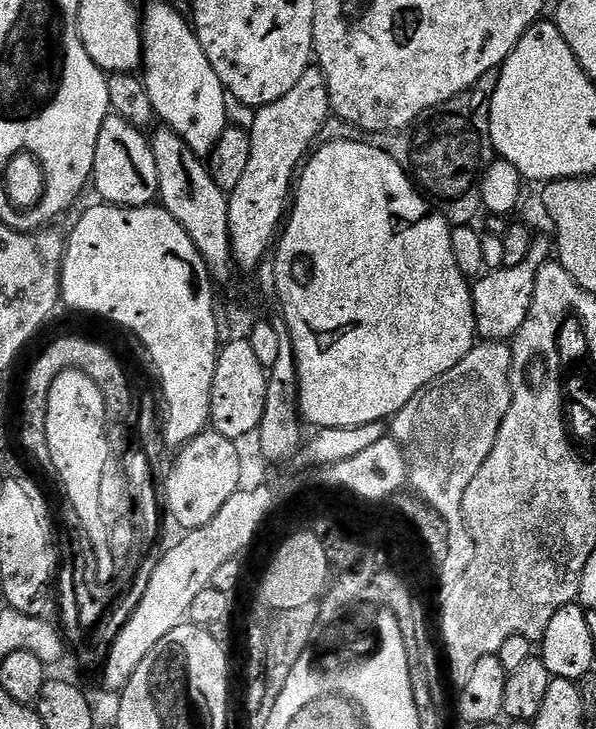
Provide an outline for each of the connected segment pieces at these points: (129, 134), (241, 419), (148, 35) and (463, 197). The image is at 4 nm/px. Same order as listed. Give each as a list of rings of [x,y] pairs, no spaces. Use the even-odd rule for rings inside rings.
[[[109,114],[98,130],[98,146],[94,150],[91,187],[101,201],[116,204],[119,208],[147,208],[157,203],[158,166],[154,162],[151,139],[141,129],[130,126],[126,118]]]
[[[246,338],[232,340],[219,349],[214,370],[214,386],[212,387],[212,419],[211,427],[218,434],[233,442],[240,442],[243,436],[257,431],[262,422],[262,414],[266,410],[266,394],[268,393],[268,372],[258,362],[254,349]]]
[[[152,4],[142,12],[142,31],[144,33],[144,54],[142,57],[142,79],[146,86],[146,94],[150,94],[150,102],[154,102],[154,110],[159,123],[168,127],[194,154],[201,158],[212,155],[223,132],[229,127],[228,104],[230,97],[224,90],[224,83],[214,74],[214,66],[210,66],[210,58],[206,58],[206,50],[202,50],[202,42],[198,42],[196,30],[176,8],[168,4]]]
[[[475,85],[462,95],[450,98],[439,108],[429,108],[420,117],[415,129],[412,153],[406,159],[410,175],[453,226],[471,225],[472,219],[482,212],[480,178],[494,159],[490,138],[491,101],[488,90],[480,90]]]

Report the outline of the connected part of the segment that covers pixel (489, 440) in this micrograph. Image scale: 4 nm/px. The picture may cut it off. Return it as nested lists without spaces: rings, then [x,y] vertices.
[[[480,342],[476,347],[454,366],[454,370],[446,370],[438,378],[434,378],[402,410],[398,410],[390,420],[390,436],[403,448],[408,461],[408,479],[411,491],[420,497],[448,523],[449,532],[456,532],[456,540],[452,544],[468,544],[464,540],[464,511],[462,498],[466,498],[466,486],[474,479],[474,474],[482,470],[482,462],[490,458],[490,450],[494,450],[494,442],[498,438],[498,430],[502,426],[502,418],[506,418],[506,410],[510,410],[512,401],[512,350],[504,342]]]

